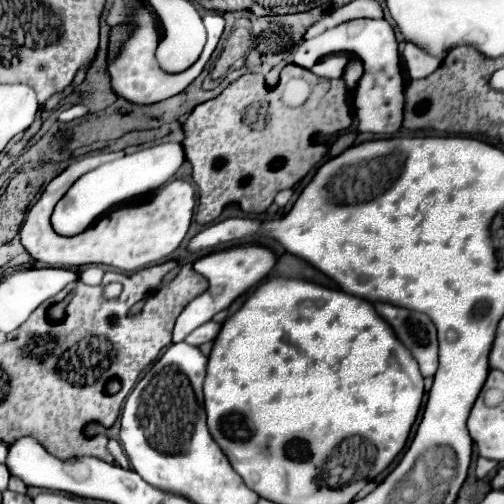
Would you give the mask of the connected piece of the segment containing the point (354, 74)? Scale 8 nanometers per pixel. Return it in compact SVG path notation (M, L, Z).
M352 59L352 61L348 63L346 71L344 71L344 81L346 81L348 85L356 85L356 83L360 81L360 77L362 77L362 63L360 63L358 59Z

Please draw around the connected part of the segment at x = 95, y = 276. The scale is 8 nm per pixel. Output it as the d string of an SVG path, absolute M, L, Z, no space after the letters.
M90 265L86 271L82 271L80 281L84 281L86 285L98 285L102 281L102 275L104 275L104 269L102 267Z

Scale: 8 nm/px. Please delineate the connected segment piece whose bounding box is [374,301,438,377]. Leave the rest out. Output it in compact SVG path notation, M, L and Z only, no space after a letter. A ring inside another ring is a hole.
M376 301L374 309L390 323L396 337L414 355L422 375L432 377L438 369L438 339L432 319L426 313L388 305L382 301Z

